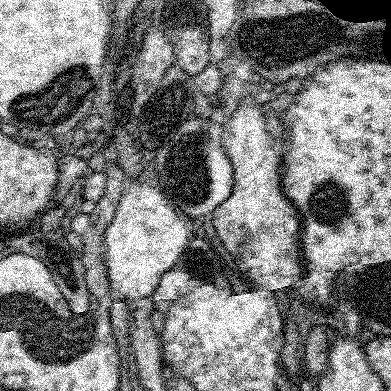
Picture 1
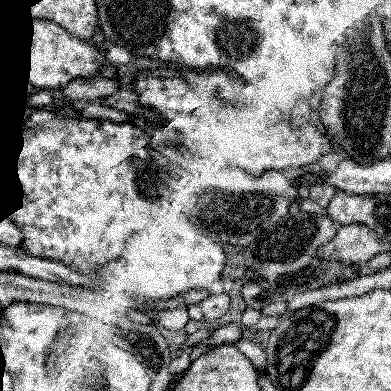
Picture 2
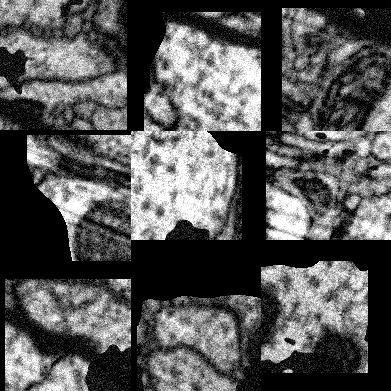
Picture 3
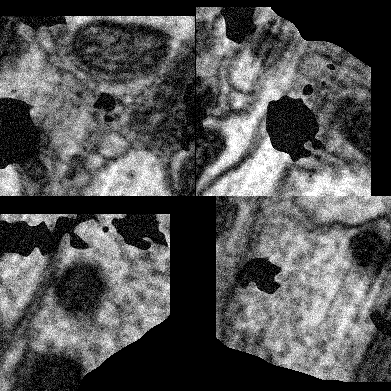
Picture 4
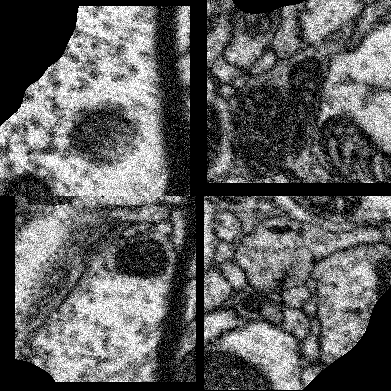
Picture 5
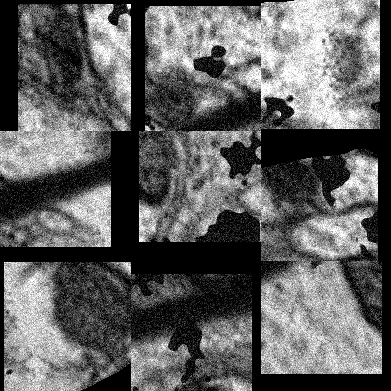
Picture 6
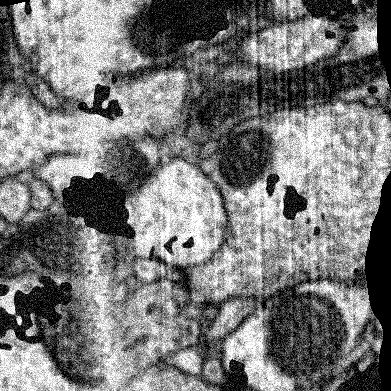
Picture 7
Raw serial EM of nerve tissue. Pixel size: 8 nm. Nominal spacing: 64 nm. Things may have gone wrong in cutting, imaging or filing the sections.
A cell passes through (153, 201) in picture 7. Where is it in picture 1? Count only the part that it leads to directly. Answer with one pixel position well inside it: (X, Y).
(147, 238)

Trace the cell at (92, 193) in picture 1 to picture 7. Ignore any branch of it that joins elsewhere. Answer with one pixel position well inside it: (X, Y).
(148, 271)

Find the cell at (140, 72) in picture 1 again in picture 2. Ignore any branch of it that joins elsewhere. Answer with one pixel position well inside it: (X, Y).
(354, 243)

